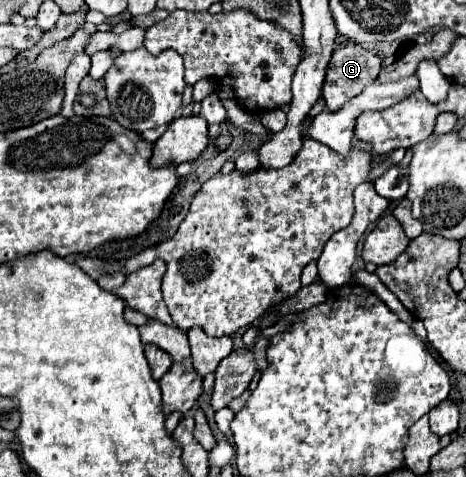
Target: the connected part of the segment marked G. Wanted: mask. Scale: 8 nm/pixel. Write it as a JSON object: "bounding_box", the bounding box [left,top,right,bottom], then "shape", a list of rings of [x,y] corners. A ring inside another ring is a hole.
{"bounding_box":[323,43,381,111],"shape":[[[339,43],[327,67],[323,97],[329,111],[341,109],[349,99],[357,97],[371,85],[381,69],[381,57],[357,43]]]}

